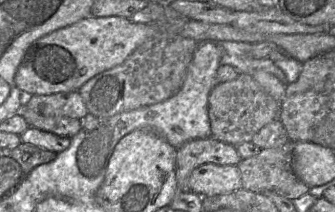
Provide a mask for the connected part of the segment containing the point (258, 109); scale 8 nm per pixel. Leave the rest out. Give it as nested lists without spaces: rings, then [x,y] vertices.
[[[240,74],[232,81],[218,83],[208,97],[211,137],[234,146],[251,142],[254,135],[265,125],[279,120],[280,112],[281,102],[269,95],[253,75],[249,74]]]

